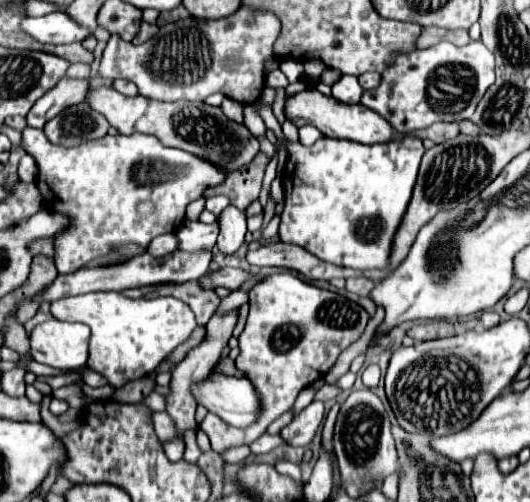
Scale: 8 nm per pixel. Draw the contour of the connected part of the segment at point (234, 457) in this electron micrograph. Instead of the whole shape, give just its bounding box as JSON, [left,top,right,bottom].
[222,446,250,464]

